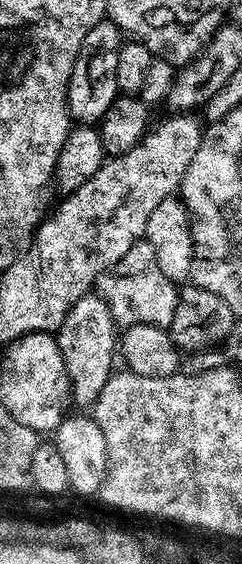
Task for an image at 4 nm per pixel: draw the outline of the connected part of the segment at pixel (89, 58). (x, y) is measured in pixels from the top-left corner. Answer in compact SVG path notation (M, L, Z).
M111 20L99 21L97 25L90 27L90 31L86 31L86 39L82 39L82 47L76 56L68 84L68 115L73 122L95 126L104 120L106 111L110 111L110 107L116 102L116 71L121 44L121 30Z

